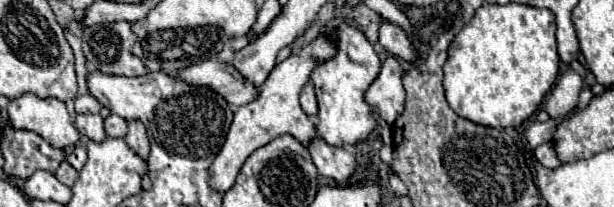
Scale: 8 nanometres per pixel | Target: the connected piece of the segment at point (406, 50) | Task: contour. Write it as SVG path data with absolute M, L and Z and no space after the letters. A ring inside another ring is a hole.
M382 20L380 30L378 30L378 44L386 52L390 52L394 56L400 56L404 60L414 60L416 58L412 42L408 40L404 28L398 26L398 24L392 24L390 20Z

